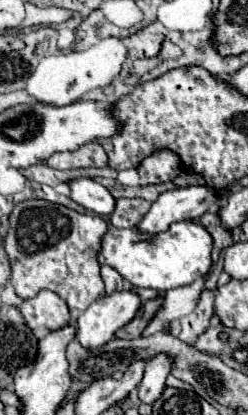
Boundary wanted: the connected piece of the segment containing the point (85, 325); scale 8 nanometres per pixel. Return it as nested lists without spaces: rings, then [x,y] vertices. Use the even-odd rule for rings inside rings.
[[[129,289],[117,291],[109,297],[99,297],[83,313],[77,315],[77,341],[85,349],[95,349],[113,339],[115,331],[127,325],[137,309],[141,299]]]

